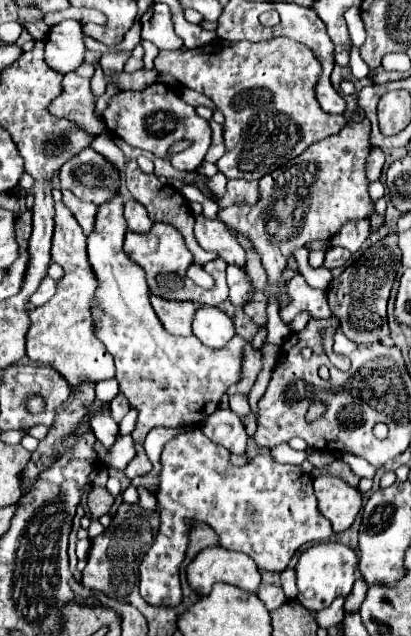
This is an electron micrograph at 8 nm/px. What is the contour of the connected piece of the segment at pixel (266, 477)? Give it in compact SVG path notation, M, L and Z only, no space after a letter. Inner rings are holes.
M198 427L178 433L164 445L162 451L162 473L160 485L154 491L160 503L160 531L140 563L140 595L144 601L156 607L176 607L182 601L180 589L180 563L184 561L184 531L190 531L192 521L202 521L210 525L218 537L220 545L228 551L242 551L252 557L258 569L280 571L286 569L292 555L304 545L312 541L326 541L332 535L330 521L320 517L316 509L316 495L312 489L312 477L304 473L298 465L282 465L276 463L270 455L258 455L248 461L244 467L236 467L230 463L230 451L212 443Z

